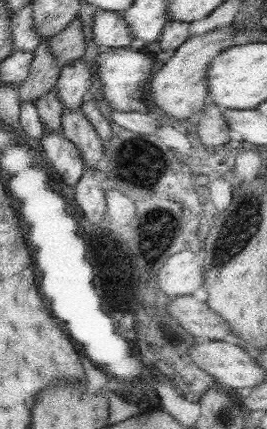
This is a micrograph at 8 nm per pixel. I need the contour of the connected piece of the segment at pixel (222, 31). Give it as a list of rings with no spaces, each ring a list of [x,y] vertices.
[[[231,23],[226,27],[218,27],[212,31],[207,31],[204,35],[192,35],[184,40],[172,53],[170,57],[158,71],[150,76],[148,80],[149,105],[154,105],[160,109],[164,115],[182,121],[188,119],[192,113],[203,108],[207,98],[205,75],[209,63],[222,50],[232,46],[230,43],[230,31],[234,31]]]

